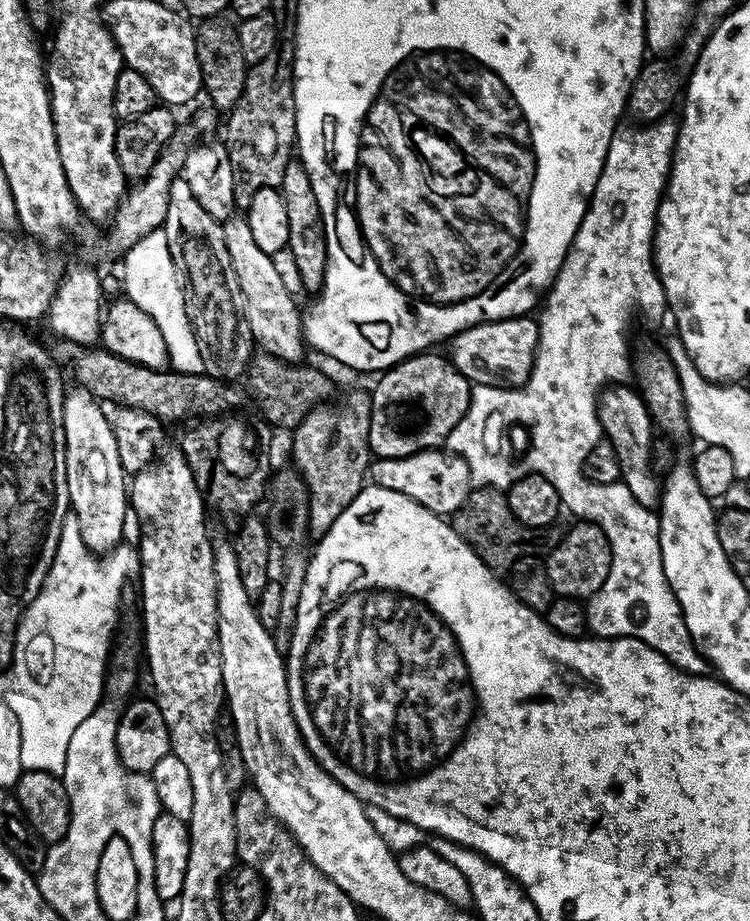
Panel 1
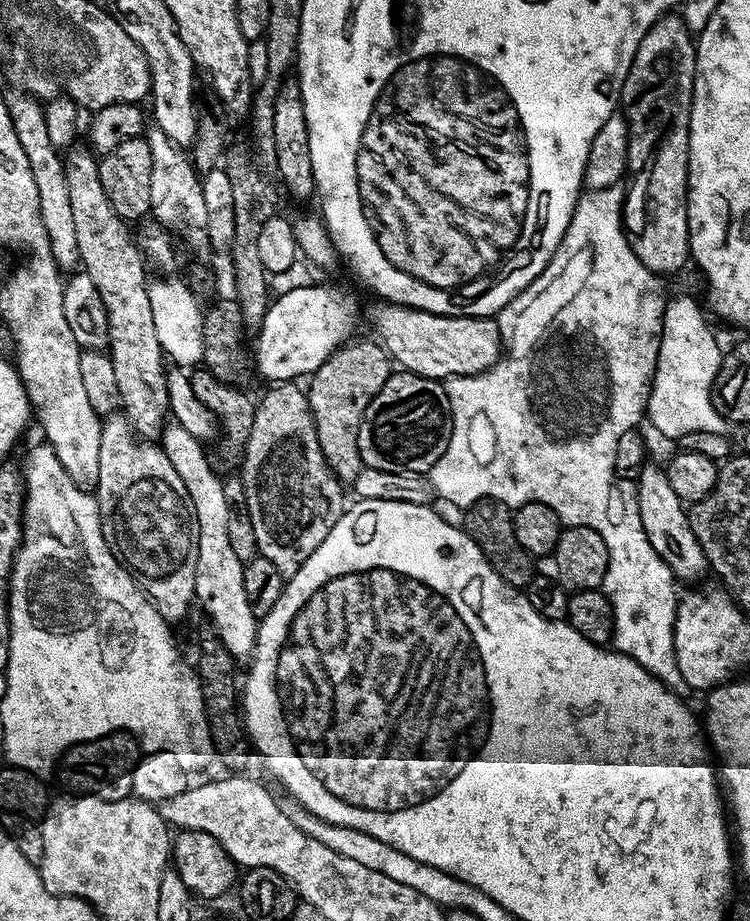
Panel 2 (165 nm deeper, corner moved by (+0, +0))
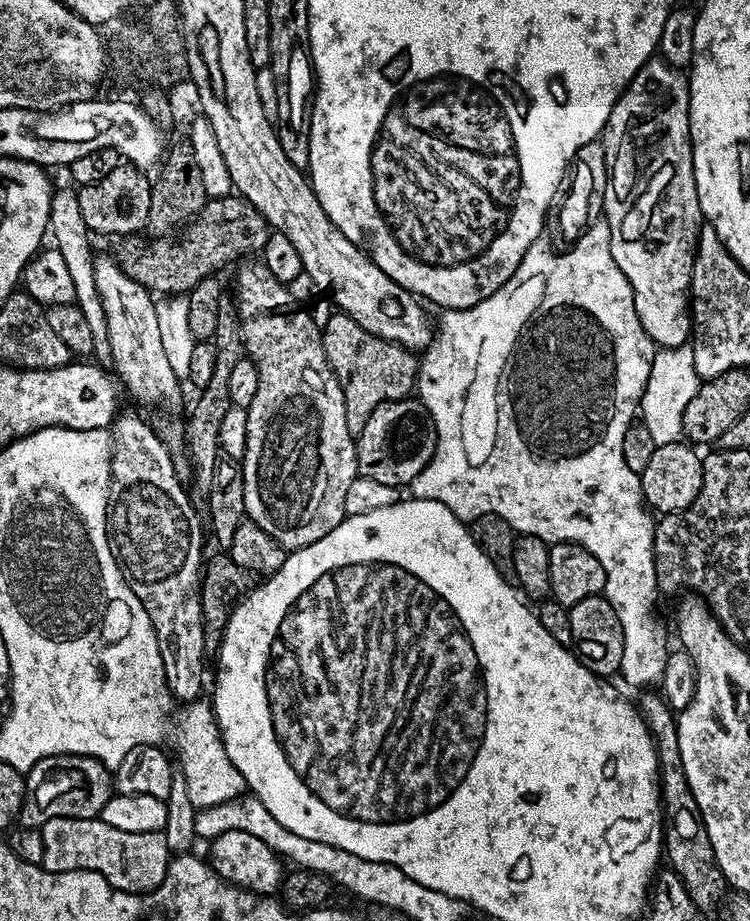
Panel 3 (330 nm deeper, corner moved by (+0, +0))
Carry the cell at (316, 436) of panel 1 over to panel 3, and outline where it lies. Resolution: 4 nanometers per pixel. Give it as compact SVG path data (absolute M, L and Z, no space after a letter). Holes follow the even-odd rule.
M333 311L331 318L322 325L322 346L326 350L328 364L342 386L346 426L350 426L353 438L362 434L362 426L366 426L377 406L388 400L405 399L415 389L417 353L362 330L362 326L344 312Z

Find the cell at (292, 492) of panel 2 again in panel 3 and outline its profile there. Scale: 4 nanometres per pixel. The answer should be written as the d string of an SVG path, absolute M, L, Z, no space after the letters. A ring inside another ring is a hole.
M248 258L239 265L236 272L236 319L240 321L240 340L244 344L247 359L256 366L256 393L251 402L248 403L248 421L246 422L246 450L242 467L245 482L245 510L247 519L262 526L264 536L270 540L277 540L286 550L305 548L330 534L334 526L344 521L344 503L346 502L346 489L350 482L354 482L358 475L356 467L356 441L350 434L350 426L346 426L346 402L342 398L342 386L334 374L334 370L328 364L326 350L322 346L321 325L314 322L314 318L308 309L301 308L299 302L290 294L286 284L278 282L274 274L270 274L268 267L259 259Z

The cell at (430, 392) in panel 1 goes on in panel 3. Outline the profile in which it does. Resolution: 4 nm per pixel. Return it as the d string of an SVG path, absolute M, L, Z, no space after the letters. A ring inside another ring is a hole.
M405 398L402 400L388 400L380 404L370 414L370 419L366 421L366 426L362 426L362 434L355 437L356 441L356 467L359 475L366 478L374 478L374 482L386 482L386 486L411 485L418 474L430 462L430 458L436 449L436 427L432 424L432 416L428 413L425 404L421 404L419 399Z

